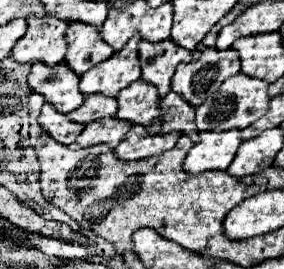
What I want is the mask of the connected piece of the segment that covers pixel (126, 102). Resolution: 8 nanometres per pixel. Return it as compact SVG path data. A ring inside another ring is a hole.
M140 79L120 91L116 101L116 119L128 121L132 125L144 125L150 135L156 135L160 131L160 97L156 93L156 87Z

